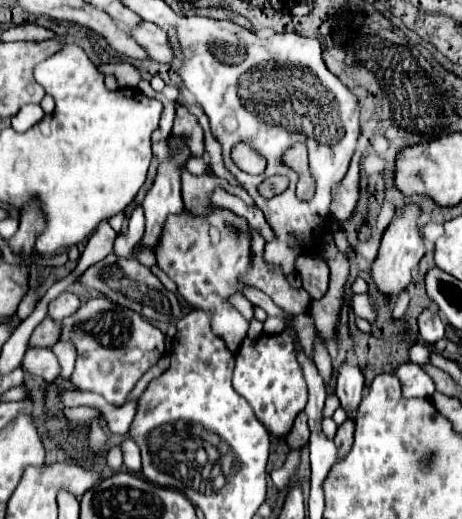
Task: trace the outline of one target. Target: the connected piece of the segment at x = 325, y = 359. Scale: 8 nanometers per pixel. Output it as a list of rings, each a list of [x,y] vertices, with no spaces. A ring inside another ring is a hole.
[[[317,339],[317,349],[315,349],[315,351],[317,351],[317,353],[315,353],[315,365],[317,365],[317,371],[321,373],[323,383],[329,385],[331,379],[333,379],[333,365],[331,365],[329,353],[327,353],[327,349],[325,349],[325,345],[323,345],[321,339]]]

